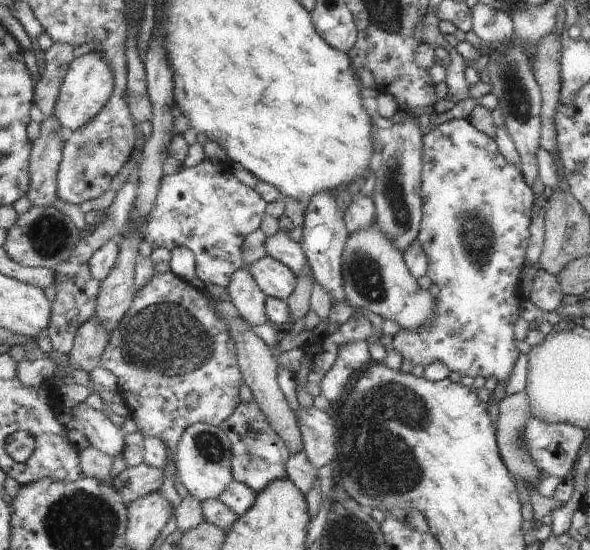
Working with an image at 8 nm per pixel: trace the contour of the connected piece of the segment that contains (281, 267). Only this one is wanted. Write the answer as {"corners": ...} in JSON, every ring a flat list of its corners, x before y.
{"corners":[[266,256,252,263,248,269,268,298,288,300,293,295,298,283,297,274,284,262]]}

